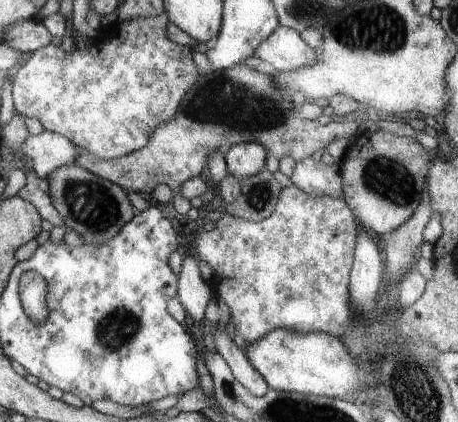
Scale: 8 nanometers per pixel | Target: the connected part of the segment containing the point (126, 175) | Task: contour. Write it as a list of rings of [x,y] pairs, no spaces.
[[[246,64],[234,68],[224,68],[224,71],[209,71],[206,75],[201,75],[197,83],[184,96],[183,104],[176,117],[172,121],[160,125],[146,147],[113,160],[105,160],[88,150],[82,150],[77,163],[101,178],[121,185],[128,192],[154,193],[159,185],[166,184],[174,192],[176,191],[174,205],[178,205],[182,215],[188,215],[188,211],[192,209],[192,203],[180,189],[186,181],[194,176],[199,176],[206,166],[208,167],[209,157],[214,152],[226,151],[242,143],[262,144],[270,157],[273,156],[279,160],[289,155],[299,162],[304,158],[310,158],[316,151],[325,149],[334,139],[339,137],[349,139],[356,135],[358,125],[354,121],[322,125],[317,120],[305,119],[300,115],[299,108],[294,106],[292,100],[294,93],[290,93],[288,90],[282,90],[280,93],[272,81],[272,77],[268,77],[266,73],[260,73],[258,68],[254,69]]]

